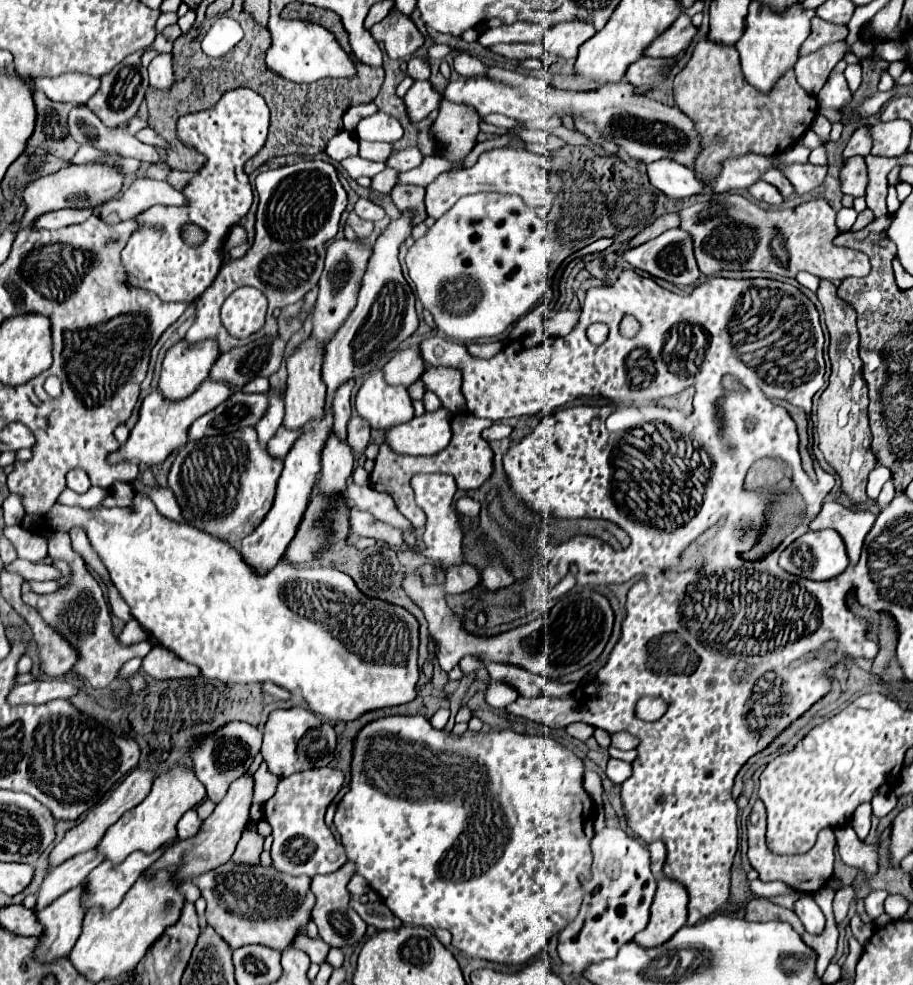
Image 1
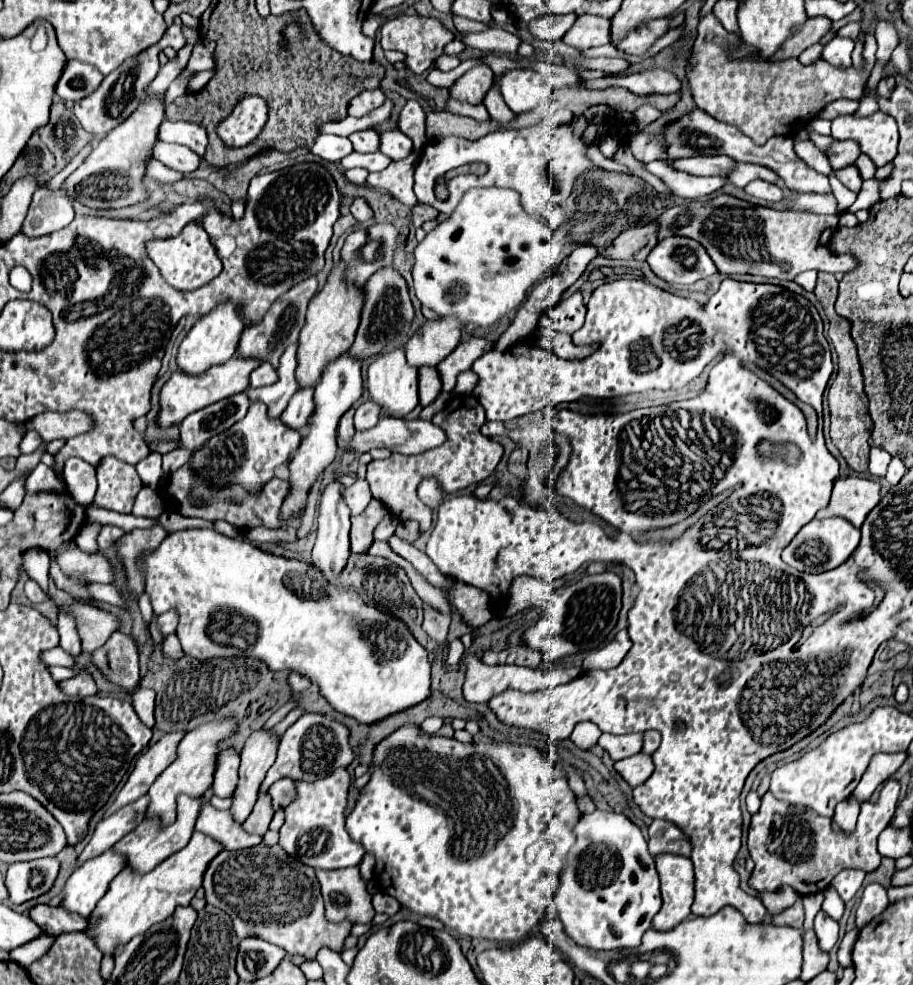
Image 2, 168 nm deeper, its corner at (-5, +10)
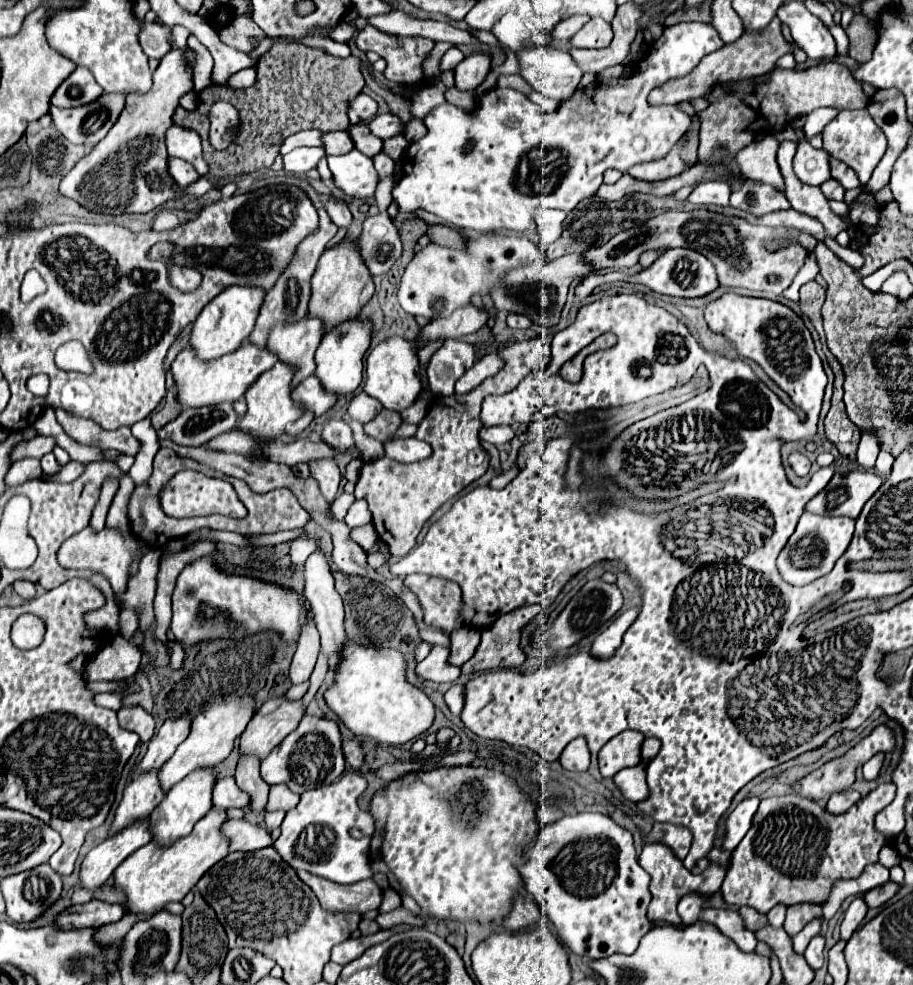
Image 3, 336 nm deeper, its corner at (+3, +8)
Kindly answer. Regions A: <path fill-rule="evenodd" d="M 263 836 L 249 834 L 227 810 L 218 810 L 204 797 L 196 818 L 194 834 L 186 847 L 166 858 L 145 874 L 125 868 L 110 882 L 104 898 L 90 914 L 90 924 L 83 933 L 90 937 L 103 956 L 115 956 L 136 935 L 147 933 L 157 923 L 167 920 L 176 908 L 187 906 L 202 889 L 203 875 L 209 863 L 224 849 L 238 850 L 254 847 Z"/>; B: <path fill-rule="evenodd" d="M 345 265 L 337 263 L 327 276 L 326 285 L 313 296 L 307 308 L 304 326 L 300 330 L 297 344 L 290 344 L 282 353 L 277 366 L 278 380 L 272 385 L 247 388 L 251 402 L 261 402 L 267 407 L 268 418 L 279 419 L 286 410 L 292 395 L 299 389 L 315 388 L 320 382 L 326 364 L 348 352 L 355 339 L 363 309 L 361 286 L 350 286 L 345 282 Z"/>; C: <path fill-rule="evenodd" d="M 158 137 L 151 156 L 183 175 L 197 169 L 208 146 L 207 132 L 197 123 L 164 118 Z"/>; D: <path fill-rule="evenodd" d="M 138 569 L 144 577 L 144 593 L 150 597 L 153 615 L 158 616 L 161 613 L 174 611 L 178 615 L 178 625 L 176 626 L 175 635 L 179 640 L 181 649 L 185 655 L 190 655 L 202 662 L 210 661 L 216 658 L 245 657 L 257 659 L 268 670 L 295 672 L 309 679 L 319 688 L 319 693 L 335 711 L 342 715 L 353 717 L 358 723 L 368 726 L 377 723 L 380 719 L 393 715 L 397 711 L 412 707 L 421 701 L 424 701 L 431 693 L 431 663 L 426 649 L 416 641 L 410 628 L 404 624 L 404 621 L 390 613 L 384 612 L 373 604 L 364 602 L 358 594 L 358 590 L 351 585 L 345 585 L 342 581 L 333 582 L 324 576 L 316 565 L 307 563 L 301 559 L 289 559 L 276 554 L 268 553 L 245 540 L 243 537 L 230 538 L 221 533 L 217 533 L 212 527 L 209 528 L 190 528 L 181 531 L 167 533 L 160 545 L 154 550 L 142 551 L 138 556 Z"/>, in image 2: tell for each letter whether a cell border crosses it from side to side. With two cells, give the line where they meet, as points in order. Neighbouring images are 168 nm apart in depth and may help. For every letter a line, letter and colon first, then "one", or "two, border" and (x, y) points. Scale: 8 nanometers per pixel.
A: two, border (195, 830), (212, 836), (224, 848)
B: two, border (297, 344), (294, 375), (299, 388)
C: two, border (159, 140), (183, 144), (193, 150), (200, 158)
D: one

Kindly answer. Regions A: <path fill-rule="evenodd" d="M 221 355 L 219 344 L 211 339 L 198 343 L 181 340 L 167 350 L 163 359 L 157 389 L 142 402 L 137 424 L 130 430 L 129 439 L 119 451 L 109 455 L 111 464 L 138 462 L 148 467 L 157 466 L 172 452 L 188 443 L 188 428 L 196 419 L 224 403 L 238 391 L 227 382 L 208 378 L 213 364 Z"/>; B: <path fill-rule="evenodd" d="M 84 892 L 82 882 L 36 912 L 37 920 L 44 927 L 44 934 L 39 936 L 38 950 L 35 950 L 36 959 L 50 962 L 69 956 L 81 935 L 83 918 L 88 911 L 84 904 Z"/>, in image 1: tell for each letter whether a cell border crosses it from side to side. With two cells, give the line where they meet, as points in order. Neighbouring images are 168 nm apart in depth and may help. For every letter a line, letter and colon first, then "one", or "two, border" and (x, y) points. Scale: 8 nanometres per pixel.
A: two, border (207, 378), (194, 391), (178, 400), (167, 398), (159, 389)
B: one

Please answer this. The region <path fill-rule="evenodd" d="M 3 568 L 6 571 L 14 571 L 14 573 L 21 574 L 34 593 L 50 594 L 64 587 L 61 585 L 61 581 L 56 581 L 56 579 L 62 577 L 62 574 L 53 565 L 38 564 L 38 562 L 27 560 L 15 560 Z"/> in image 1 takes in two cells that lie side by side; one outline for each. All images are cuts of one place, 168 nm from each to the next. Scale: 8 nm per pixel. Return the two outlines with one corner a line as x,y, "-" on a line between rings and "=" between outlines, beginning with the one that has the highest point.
15,560
13,563
3,568
6,571
14,571
14,573
21,574
27,582
52,581
62,577
58,568
53,565
38,564
38,562
27,560
=
31,581
28,582
28,584
31,586
31,590
34,593
38,594
50,594
55,593
56,590
63,588
64,586
61,585
61,581
43,581
43,582
35,582

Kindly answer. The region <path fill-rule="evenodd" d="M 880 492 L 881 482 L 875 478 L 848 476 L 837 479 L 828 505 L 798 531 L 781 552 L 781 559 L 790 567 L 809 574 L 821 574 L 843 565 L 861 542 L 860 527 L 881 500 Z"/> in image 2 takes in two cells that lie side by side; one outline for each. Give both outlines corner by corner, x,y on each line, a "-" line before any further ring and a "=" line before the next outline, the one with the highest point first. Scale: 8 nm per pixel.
839,478
834,482
830,502
824,509
817,511
815,519
839,516
861,529
866,517
881,500
880,492
881,482
875,478
=
829,516
824,519
812,519
804,525
794,539
781,552
781,559
790,567
803,573
821,574
839,565
843,565
861,542
861,529
857,529
846,519

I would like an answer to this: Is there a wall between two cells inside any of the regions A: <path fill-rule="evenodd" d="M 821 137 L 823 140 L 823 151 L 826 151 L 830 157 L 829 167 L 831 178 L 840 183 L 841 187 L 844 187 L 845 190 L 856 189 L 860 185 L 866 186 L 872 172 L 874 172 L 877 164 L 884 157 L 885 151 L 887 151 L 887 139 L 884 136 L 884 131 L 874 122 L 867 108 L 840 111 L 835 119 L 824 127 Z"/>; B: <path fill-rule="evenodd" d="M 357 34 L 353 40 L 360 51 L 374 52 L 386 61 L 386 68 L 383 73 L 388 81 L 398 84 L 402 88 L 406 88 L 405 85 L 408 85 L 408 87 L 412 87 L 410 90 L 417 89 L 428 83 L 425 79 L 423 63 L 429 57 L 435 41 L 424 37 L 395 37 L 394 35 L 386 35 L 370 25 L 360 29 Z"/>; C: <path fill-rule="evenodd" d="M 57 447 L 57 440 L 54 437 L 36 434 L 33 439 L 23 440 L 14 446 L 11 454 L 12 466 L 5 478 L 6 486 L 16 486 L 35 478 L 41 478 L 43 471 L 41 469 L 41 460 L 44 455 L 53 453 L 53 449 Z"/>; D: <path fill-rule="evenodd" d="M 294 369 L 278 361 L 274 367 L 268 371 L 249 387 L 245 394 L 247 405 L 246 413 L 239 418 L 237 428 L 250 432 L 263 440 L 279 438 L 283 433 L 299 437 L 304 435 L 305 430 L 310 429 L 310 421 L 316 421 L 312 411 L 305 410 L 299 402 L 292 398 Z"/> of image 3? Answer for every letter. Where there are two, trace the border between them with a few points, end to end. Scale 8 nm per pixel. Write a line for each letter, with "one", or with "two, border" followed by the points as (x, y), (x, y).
A: two, border (830, 158), (835, 158), (847, 165), (855, 173), (860, 184)
B: one
C: two, border (40, 460), (35, 457), (24, 456), (13, 461)
D: one

